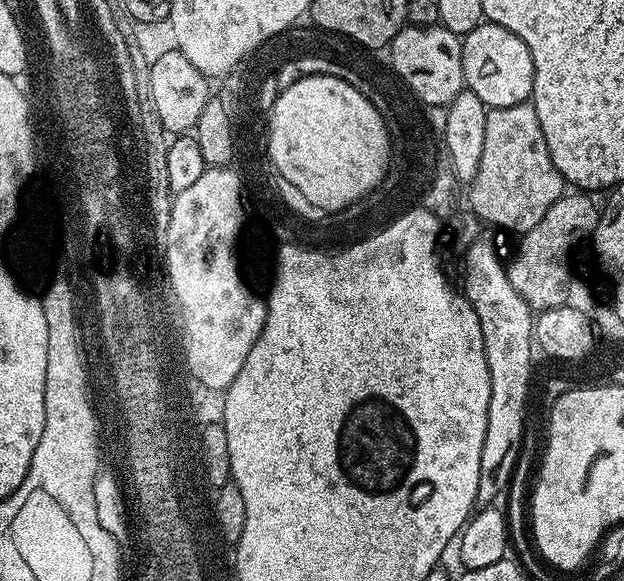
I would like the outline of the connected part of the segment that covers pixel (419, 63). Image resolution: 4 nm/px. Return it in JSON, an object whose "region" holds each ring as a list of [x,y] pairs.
{"region":[[[406,26],[392,40],[389,47],[391,69],[409,86],[415,98],[425,107],[447,107],[458,93],[465,89],[462,70],[461,39],[439,26],[418,28]]]}

